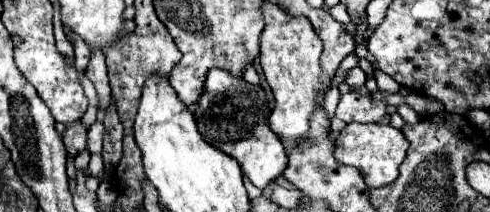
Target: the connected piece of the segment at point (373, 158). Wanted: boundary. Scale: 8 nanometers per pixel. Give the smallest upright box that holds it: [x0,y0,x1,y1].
[336,123,408,187]

